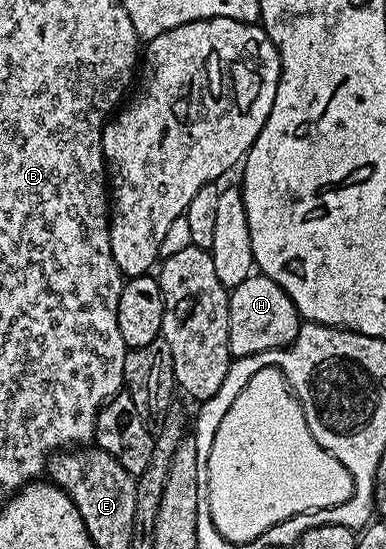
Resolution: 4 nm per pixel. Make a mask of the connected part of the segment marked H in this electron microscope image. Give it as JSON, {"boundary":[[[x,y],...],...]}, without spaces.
{"boundary":[[[254,272],[247,280],[243,280],[243,284],[232,287],[229,295],[227,344],[234,359],[288,348],[296,340],[302,325],[303,319],[298,314],[291,296],[287,296],[287,292],[283,292],[283,288],[265,274]]]}

